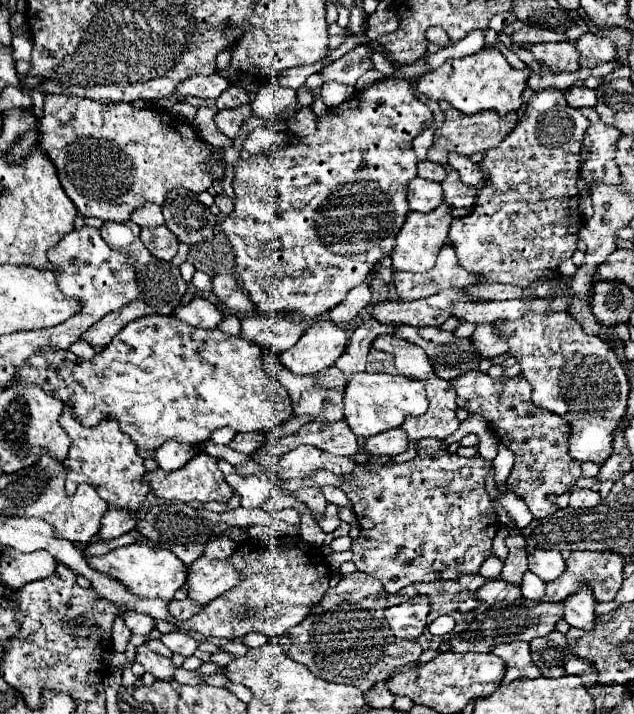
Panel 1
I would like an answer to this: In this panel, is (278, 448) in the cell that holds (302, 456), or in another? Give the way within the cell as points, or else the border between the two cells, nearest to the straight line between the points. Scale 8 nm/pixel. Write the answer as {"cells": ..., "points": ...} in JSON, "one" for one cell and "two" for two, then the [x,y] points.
{"cells":"two","points":[[284,454],[298,446],[310,445],[324,450],[324,452],[330,452],[330,454],[352,457]]}

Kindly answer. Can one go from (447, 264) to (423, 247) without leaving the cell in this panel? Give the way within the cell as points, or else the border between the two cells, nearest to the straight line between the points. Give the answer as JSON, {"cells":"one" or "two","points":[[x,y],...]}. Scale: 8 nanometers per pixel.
{"cells":"two","points":[[395,271],[399,270],[411,273],[428,272],[428,270],[431,270],[436,265],[440,250],[446,244],[449,243]]}

